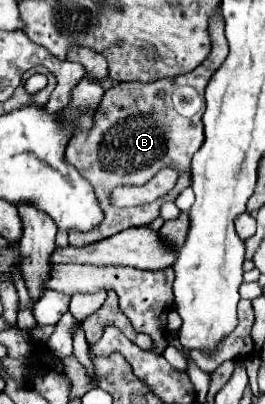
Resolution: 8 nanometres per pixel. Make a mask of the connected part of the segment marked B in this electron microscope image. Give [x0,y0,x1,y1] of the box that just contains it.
[67,19,227,247]

